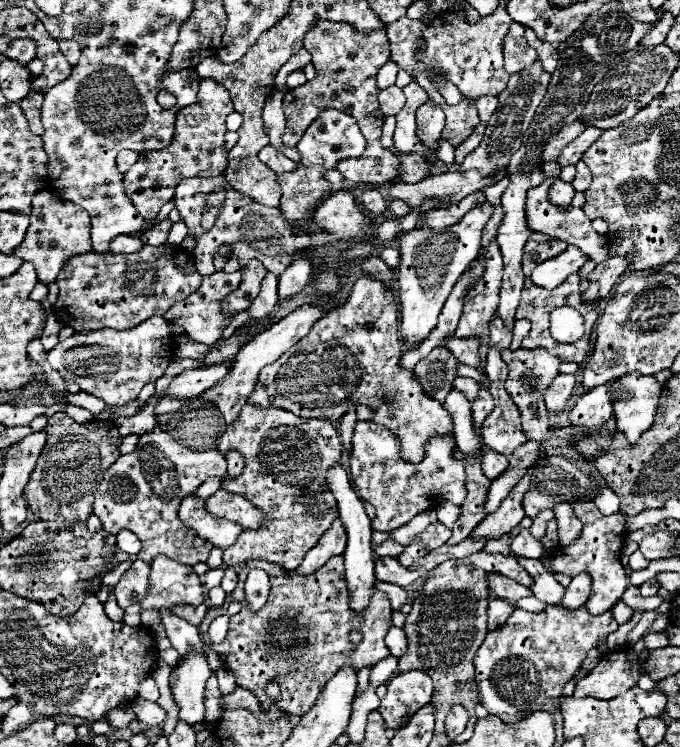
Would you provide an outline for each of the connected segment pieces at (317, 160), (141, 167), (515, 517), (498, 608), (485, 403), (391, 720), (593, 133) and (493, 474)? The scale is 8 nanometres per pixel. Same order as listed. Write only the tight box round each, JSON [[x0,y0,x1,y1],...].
[[278,110,366,230],[124,78,234,222],[472,468,532,540],[488,598,515,630],[472,384,494,434],[378,672,432,730],[558,128,602,166],[482,450,508,480]]

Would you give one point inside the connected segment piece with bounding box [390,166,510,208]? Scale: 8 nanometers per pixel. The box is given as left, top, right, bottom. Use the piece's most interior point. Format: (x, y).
(456, 185)

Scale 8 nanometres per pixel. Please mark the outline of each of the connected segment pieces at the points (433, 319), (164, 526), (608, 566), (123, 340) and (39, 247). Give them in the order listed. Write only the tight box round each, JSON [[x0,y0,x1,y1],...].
[[396,204,490,350],[94,426,226,566],[550,500,630,616],[48,316,170,406],[14,190,90,284]]

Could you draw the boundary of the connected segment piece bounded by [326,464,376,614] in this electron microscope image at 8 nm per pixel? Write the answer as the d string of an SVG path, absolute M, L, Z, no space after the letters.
M340 464L330 468L326 482L328 482L332 494L336 496L340 518L342 518L342 522L346 526L346 532L348 532L348 546L346 546L346 552L344 552L344 566L346 566L346 584L348 584L348 590L350 590L350 608L356 614L362 614L368 608L368 604L370 604L374 582L376 582L376 578L374 578L374 560L372 560L370 518L368 518L368 514L366 514L366 510L362 506L362 500L352 490L346 470Z

